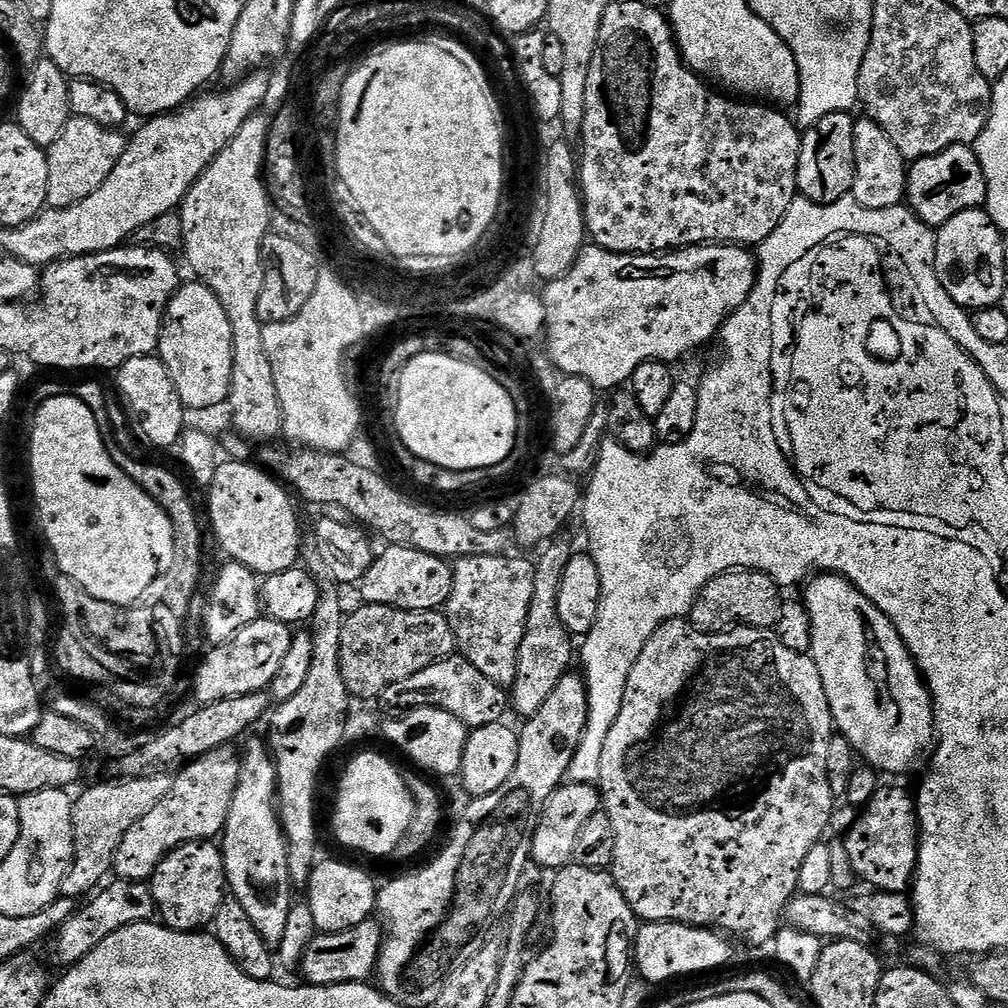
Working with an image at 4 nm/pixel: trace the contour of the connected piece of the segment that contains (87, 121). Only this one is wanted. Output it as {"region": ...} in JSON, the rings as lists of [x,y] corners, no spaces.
{"region":[[[73,115],[66,130],[62,130],[62,138],[47,149],[50,166],[48,204],[54,208],[69,208],[82,202],[82,198],[90,198],[90,194],[94,194],[94,190],[98,190],[102,182],[110,178],[114,166],[118,166],[122,158],[126,147],[126,136],[122,133],[85,116]]]}

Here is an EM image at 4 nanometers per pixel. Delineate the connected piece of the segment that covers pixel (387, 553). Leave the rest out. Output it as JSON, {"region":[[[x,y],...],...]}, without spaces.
{"region":[[[387,545],[385,551],[373,559],[366,574],[358,581],[360,600],[365,604],[385,604],[398,609],[441,609],[452,595],[453,567],[441,556],[426,554],[409,547]]]}

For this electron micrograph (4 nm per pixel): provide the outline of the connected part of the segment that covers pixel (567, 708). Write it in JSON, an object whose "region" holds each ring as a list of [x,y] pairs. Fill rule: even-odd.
{"region":[[[569,672],[564,675],[538,714],[523,724],[525,726],[521,727],[518,734],[518,766],[511,778],[494,795],[498,800],[516,800],[516,796],[526,796],[532,790],[532,796],[536,796],[536,812],[542,816],[551,793],[567,777],[588,725],[587,681],[579,673]]]}

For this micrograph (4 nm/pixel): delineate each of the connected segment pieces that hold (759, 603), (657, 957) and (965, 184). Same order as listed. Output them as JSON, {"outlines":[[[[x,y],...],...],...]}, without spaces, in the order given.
{"outlines":[[[[729,570],[701,588],[690,613],[690,623],[702,632],[726,632],[737,626],[775,629],[782,603],[782,589],[765,572]]],[[[644,922],[636,930],[634,968],[652,986],[664,984],[667,980],[676,980],[679,976],[692,976],[695,972],[712,972],[731,962],[731,942],[733,943],[731,939],[711,928],[694,928],[691,924]]],[[[955,144],[938,154],[915,161],[908,174],[907,195],[912,211],[929,226],[945,224],[954,218],[954,214],[967,208],[984,208],[988,198],[986,174],[982,174],[975,147]]]]}

